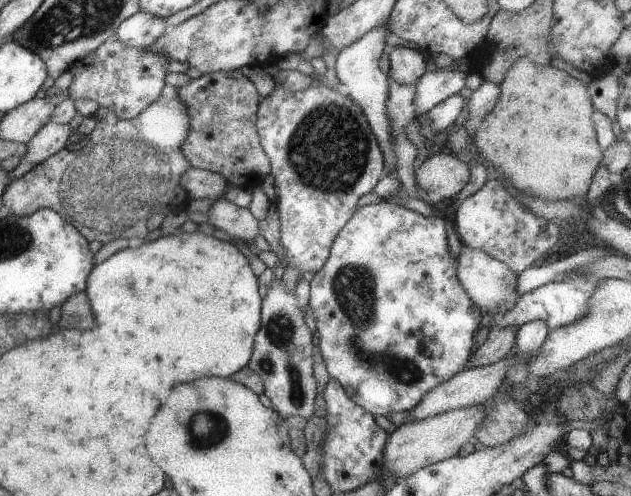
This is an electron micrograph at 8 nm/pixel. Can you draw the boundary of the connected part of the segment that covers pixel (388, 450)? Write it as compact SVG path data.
M480 402L428 416L421 420L411 420L393 428L384 447L382 467L375 478L379 479L382 473L389 472L394 474L397 479L401 479L416 470L422 470L423 467L457 455L460 447L463 447L482 425L486 417L486 413L483 412L485 409L486 403Z

